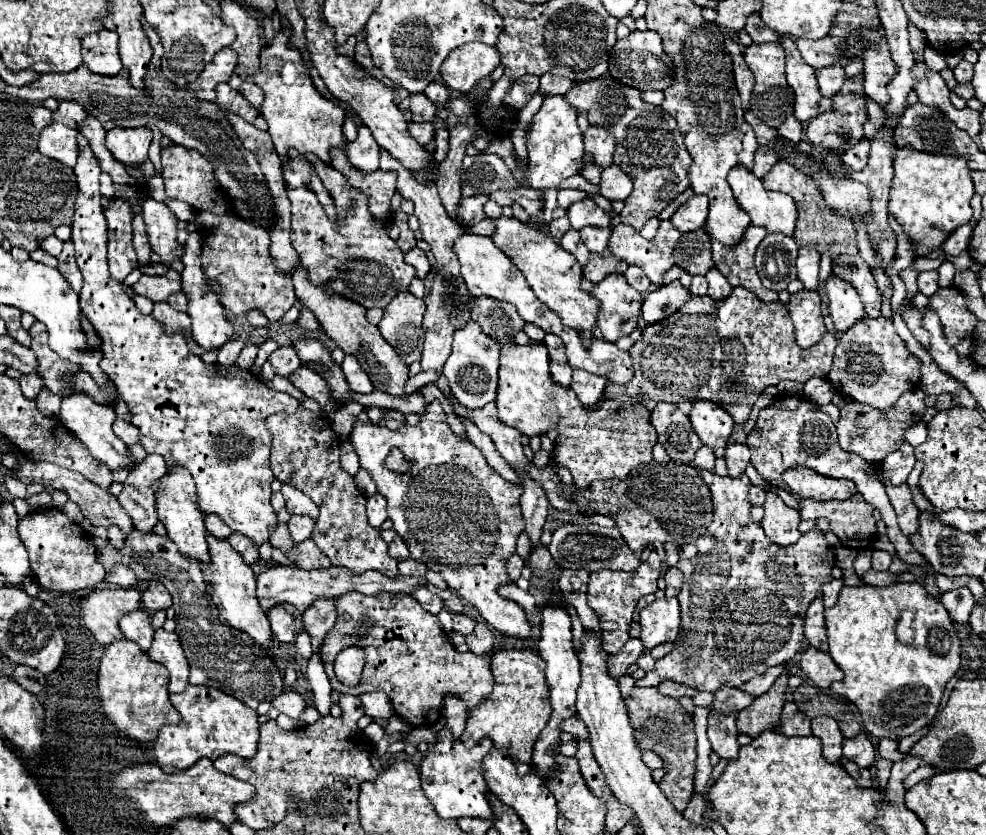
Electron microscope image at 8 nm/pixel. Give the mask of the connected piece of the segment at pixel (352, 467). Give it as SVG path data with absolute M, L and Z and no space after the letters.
M344 442L344 444L340 446L340 464L342 464L342 468L344 468L348 474L352 474L352 476L356 476L358 470L360 470L358 456L356 456L356 452L354 452L354 448L352 448L350 442Z

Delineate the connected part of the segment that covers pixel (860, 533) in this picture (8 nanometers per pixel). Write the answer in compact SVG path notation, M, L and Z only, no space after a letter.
M860 494L850 500L838 502L818 502L818 500L800 500L802 520L826 518L830 530L842 540L844 546L866 550L872 546L876 536L876 520L872 516L872 506L860 498Z

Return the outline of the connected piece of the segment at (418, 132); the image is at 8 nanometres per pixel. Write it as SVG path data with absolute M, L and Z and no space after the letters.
M412 122L408 126L408 132L420 146L426 146L434 138L434 124L430 124L430 122Z

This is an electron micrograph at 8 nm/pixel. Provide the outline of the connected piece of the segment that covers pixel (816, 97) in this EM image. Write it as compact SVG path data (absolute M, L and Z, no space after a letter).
M782 36L780 44L786 50L786 78L796 96L794 116L800 122L806 122L818 114L818 106L822 100L816 82L816 70L800 58L800 52L796 50L796 42L792 38Z

